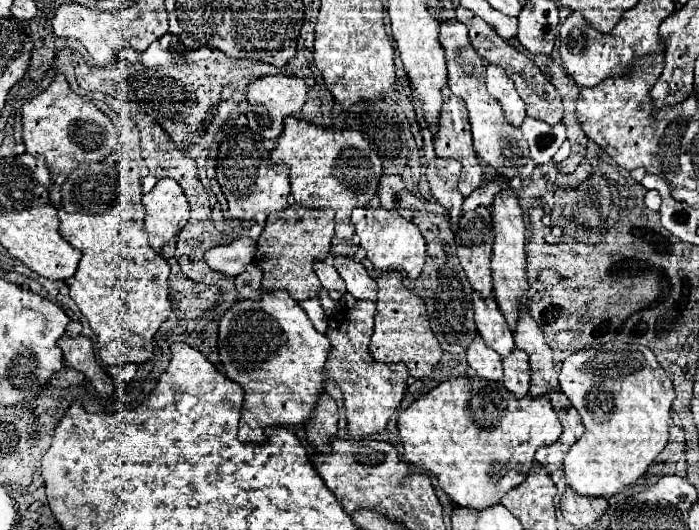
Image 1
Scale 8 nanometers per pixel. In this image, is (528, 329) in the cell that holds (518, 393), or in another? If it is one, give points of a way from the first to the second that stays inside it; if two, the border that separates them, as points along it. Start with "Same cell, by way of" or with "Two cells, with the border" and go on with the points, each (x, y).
Two cells, with the border (516, 348), (526, 351), (527, 355), (529, 356), (529, 363), (531, 364), (531, 384), (529, 387), (529, 396)

